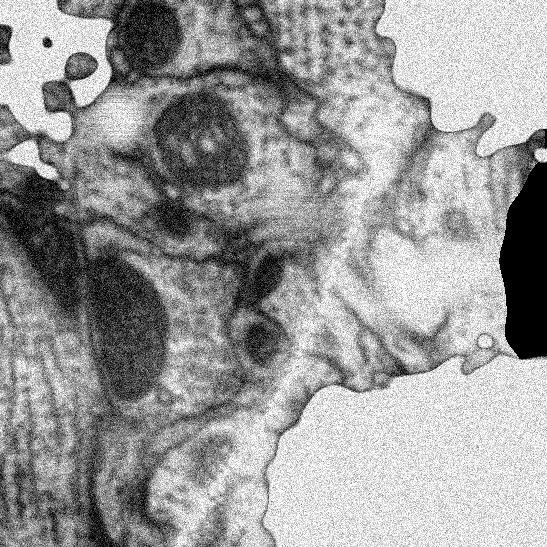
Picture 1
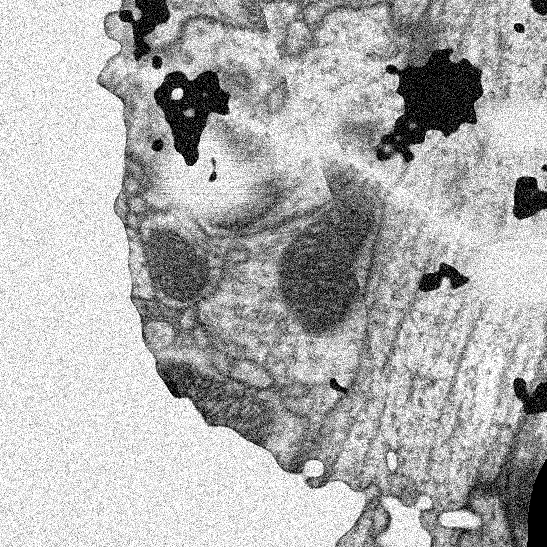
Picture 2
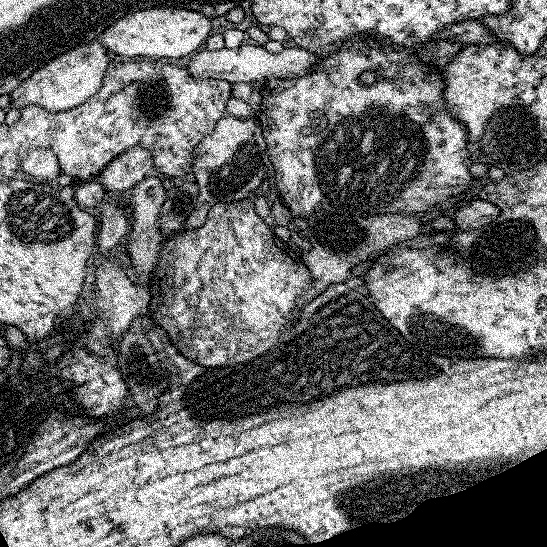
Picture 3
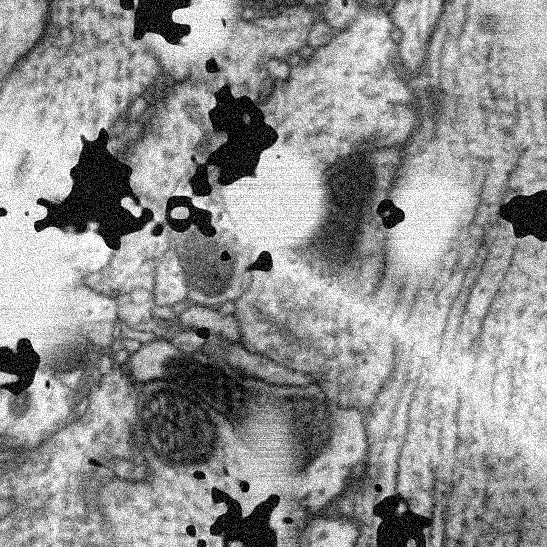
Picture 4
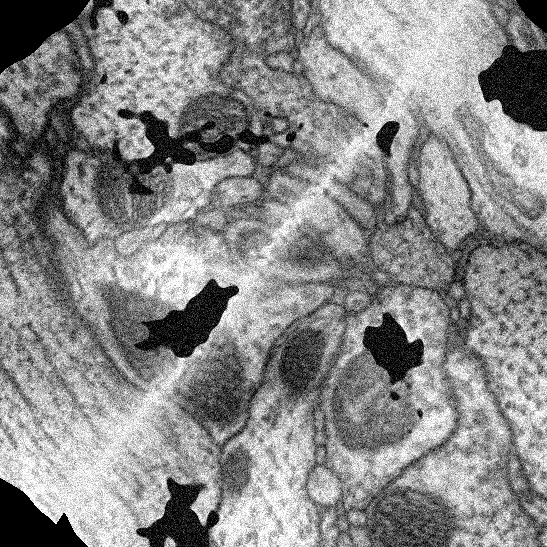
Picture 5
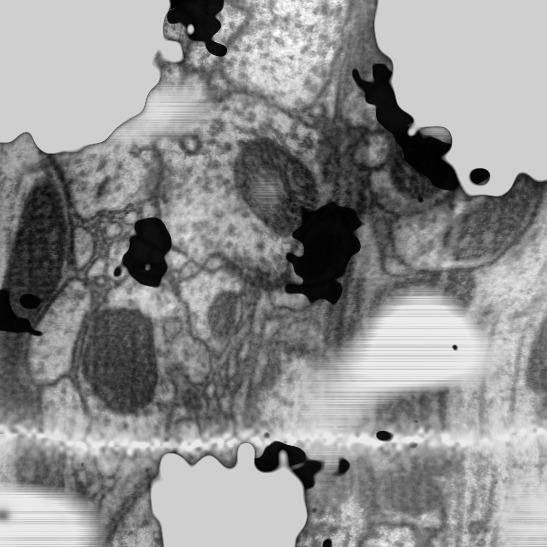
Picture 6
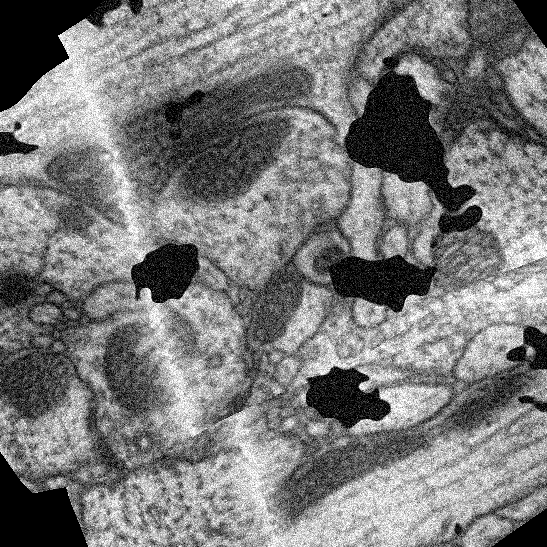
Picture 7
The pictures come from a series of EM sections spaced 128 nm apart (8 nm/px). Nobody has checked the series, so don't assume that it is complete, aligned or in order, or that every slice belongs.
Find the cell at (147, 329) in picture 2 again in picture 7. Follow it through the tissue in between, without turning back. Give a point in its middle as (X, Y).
(394, 244)

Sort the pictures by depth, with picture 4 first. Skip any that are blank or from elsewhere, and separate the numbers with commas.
4, 2, 5, 1, 7, 3, 6

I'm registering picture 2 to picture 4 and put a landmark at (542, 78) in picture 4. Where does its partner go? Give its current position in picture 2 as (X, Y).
(525, 67)

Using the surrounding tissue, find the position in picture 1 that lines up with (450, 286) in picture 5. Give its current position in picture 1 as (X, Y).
(343, 171)

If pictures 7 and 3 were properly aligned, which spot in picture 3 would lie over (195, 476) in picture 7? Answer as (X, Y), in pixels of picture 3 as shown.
(352, 31)

